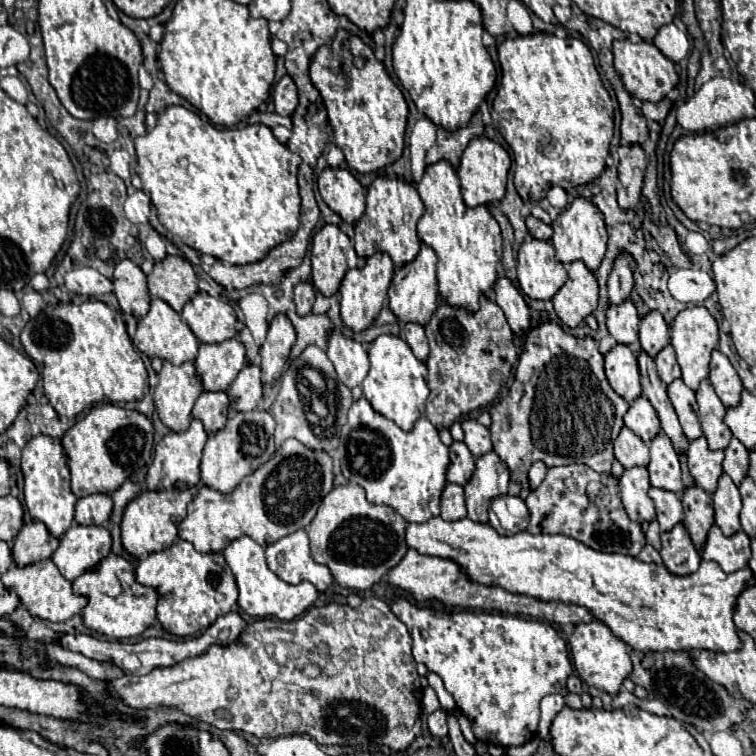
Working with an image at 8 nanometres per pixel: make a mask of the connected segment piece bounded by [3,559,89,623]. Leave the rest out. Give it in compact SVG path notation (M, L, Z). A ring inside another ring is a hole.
M43 559L43 561L37 561L37 563L31 563L31 565L25 565L25 567L13 567L9 569L9 573L5 573L3 577L3 583L5 587L11 587L13 591L17 591L21 603L29 609L29 613L33 617L39 617L39 619L47 619L47 621L67 621L71 619L73 615L81 613L81 609L87 605L87 597L81 597L77 593L73 593L73 587L71 587L71 581L67 581L57 565L51 561L51 559Z

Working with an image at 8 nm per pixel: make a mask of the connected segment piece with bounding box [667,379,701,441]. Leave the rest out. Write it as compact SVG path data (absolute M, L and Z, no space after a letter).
M675 379L667 385L667 395L677 411L679 423L683 427L683 433L689 441L701 437L701 425L697 419L697 403L695 403L695 391L689 389L681 379Z

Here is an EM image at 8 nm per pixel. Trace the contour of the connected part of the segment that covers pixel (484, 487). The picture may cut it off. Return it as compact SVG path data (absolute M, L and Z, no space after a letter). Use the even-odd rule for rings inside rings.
M489 451L475 459L475 471L465 485L465 503L467 517L477 523L487 523L487 511L495 497L507 493L509 469L497 457L495 451Z

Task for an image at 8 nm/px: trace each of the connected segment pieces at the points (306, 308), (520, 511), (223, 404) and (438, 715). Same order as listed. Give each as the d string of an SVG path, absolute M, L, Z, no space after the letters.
M301 281L295 285L295 305L297 305L297 313L299 315L307 315L311 313L315 301L315 289L311 281Z
M507 495L507 503L509 503L509 511L513 515L519 515L519 517L523 517L523 521L529 521L529 509L527 509L527 505L525 505L525 501L521 497Z
M203 391L193 407L193 417L201 419L209 433L225 427L229 411L229 397L225 391Z
M435 711L429 715L427 719L427 725L429 725L429 731L433 737L445 737L447 735L447 719L445 719L445 711Z

